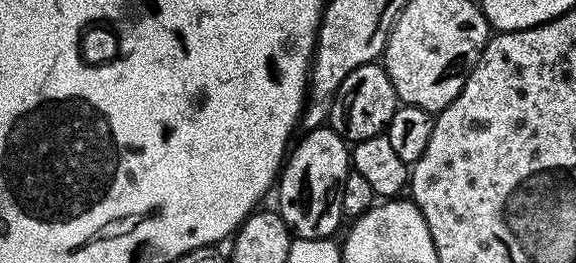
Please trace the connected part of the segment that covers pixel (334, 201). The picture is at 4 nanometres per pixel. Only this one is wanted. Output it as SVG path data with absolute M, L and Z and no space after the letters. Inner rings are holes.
M328 127L310 129L304 136L298 145L296 142L292 146L283 162L275 185L276 208L294 238L332 238L343 222L343 183L351 171L351 149L335 130Z

